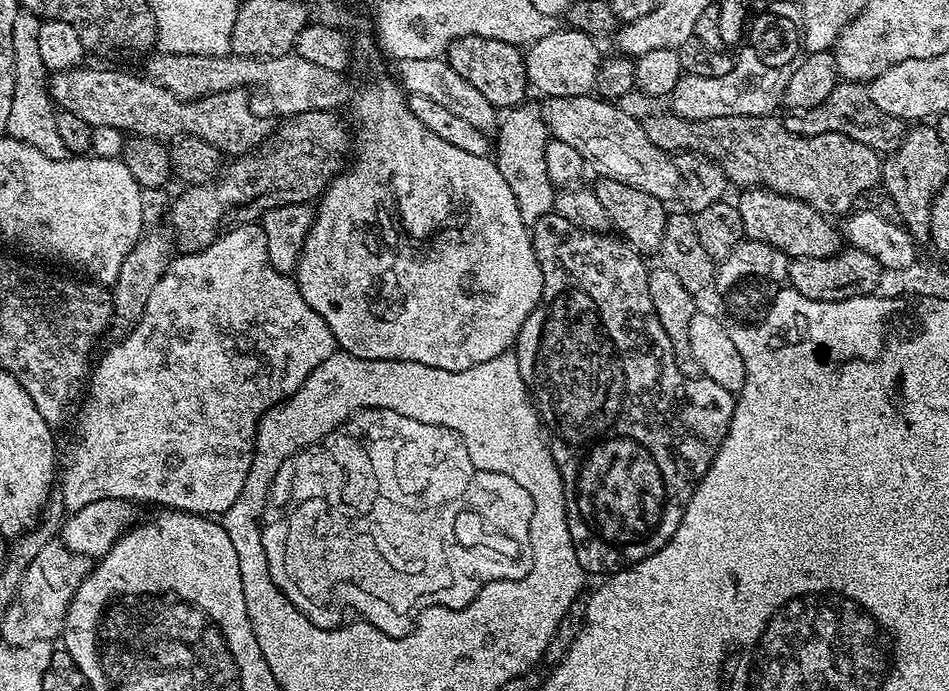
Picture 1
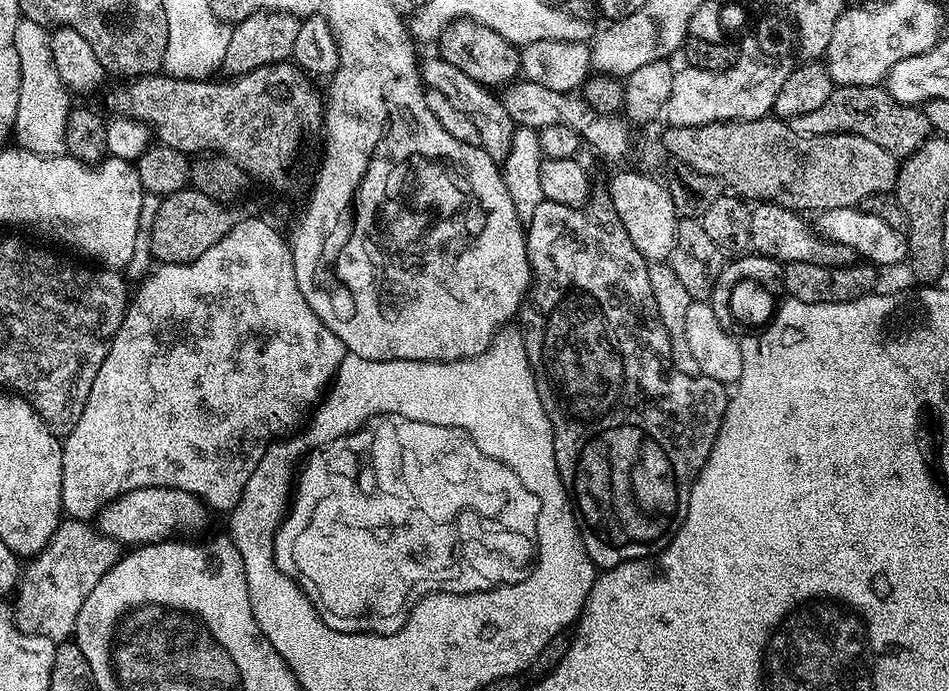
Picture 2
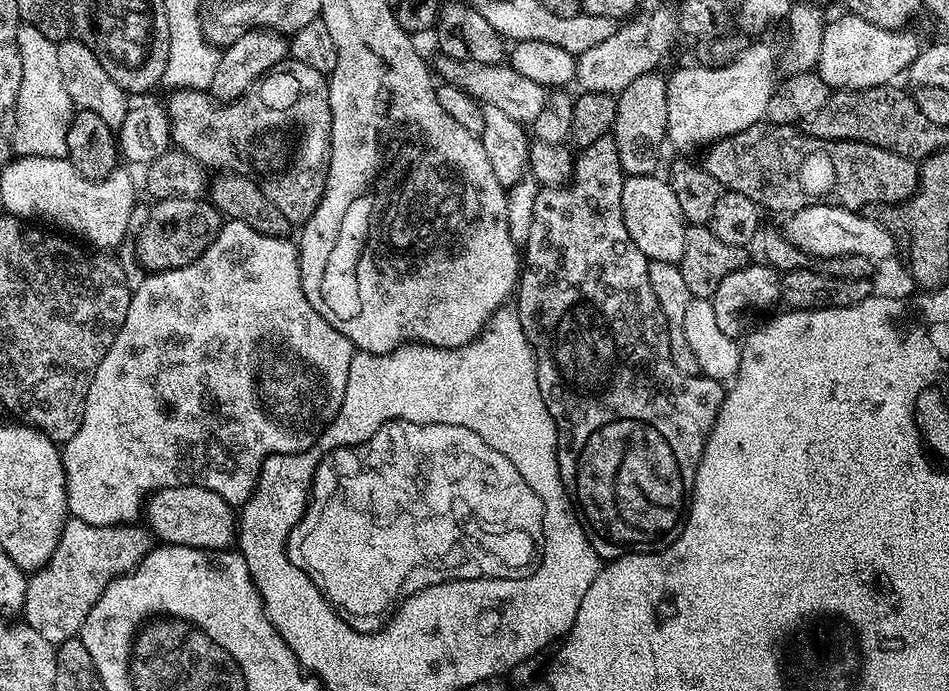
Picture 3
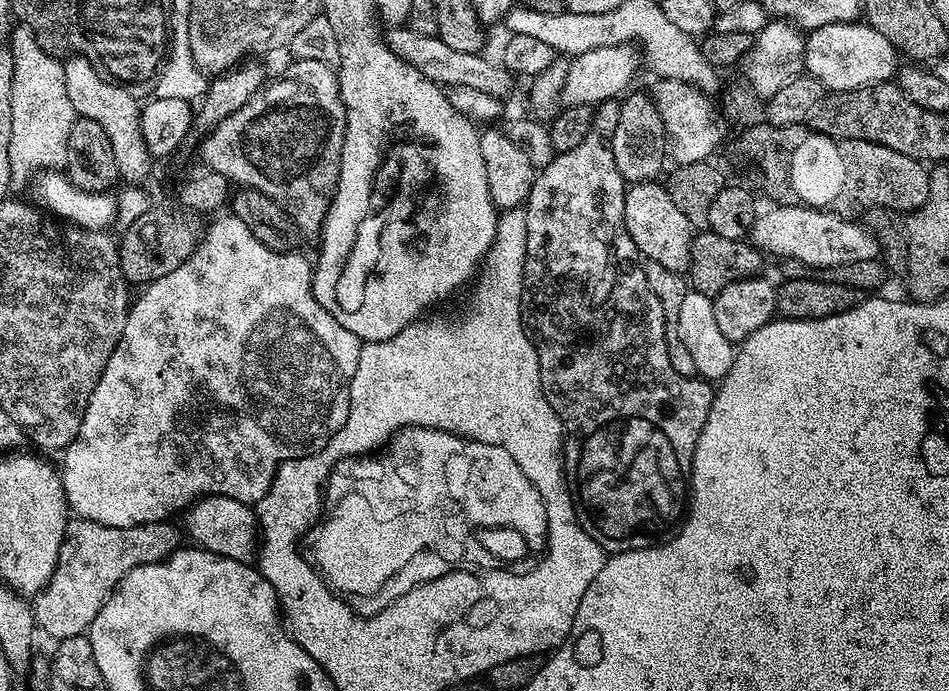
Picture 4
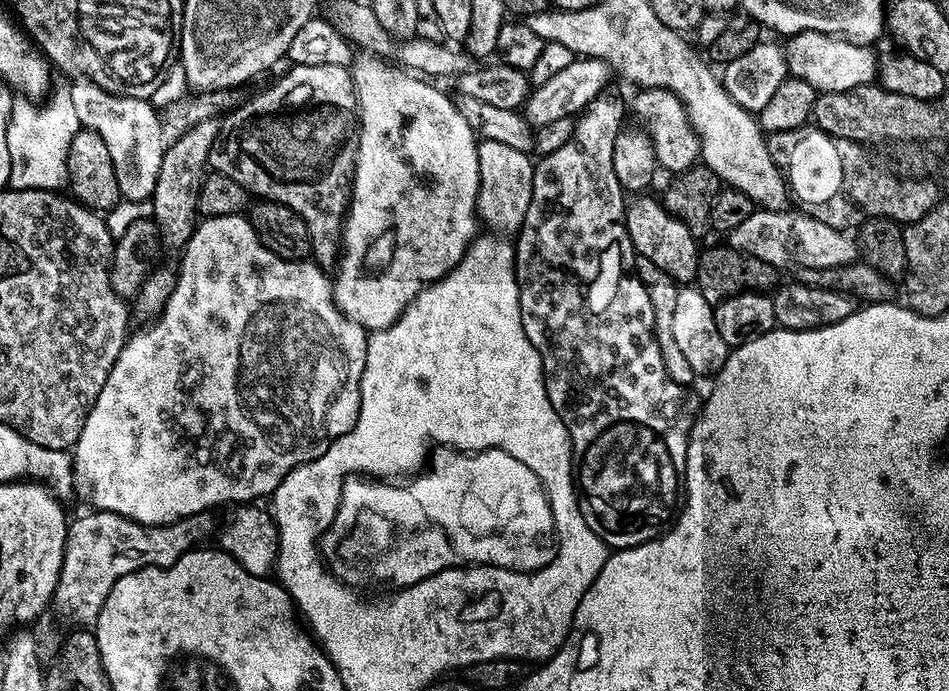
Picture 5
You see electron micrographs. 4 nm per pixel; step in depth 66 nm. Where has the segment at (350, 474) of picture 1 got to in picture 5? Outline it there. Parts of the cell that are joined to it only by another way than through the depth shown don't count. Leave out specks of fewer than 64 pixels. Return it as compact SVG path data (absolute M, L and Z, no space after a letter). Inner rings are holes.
M440 446L431 453L427 467L409 480L412 480L409 484L396 484L400 482L352 474L340 487L336 517L332 527L324 529L322 556L327 567L345 584L361 586L377 580L380 584L393 584L391 587L399 590L447 568L487 566L511 572L537 572L550 563L556 547L556 527L548 492L538 474L526 462L510 458L506 450L484 448L481 452L461 452Z

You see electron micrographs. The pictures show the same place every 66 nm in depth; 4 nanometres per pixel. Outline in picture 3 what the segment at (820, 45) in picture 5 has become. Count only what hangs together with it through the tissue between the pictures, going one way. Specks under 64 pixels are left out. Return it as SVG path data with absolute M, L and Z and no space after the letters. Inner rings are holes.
M843 14L836 21L825 23L822 34L822 50L816 63L815 71L828 83L833 90L845 88L877 88L883 84L891 85L896 75L907 73L908 67L914 62L916 55L922 51L922 43L912 30L891 32L882 26L874 26L874 22L866 22L866 18L858 18L851 14Z

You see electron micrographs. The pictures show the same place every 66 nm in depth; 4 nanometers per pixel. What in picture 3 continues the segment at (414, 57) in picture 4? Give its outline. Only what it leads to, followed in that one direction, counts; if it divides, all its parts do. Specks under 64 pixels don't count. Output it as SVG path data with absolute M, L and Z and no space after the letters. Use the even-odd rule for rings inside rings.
M437 55L435 59L436 72L441 81L464 89L469 96L483 105L498 106L498 110L510 114L514 122L531 126L548 107L549 89L545 85L533 82L531 78L524 77L523 74L518 74L518 70L514 70L511 63L479 64L442 55Z

